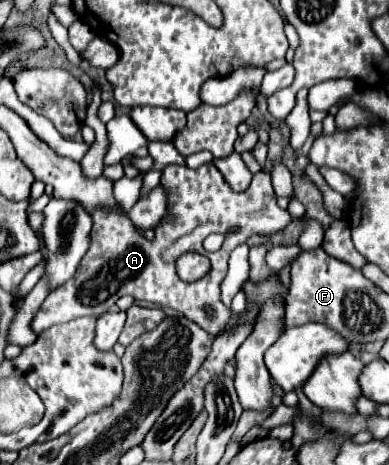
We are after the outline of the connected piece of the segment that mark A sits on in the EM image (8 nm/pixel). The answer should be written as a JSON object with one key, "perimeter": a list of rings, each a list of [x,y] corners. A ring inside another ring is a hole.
{"perimeter":[[[203,164],[197,170],[191,170],[187,166],[167,166],[163,170],[161,176],[161,184],[165,184],[165,190],[169,192],[169,212],[167,216],[157,224],[155,228],[155,238],[153,240],[145,240],[129,222],[129,218],[125,214],[115,214],[113,210],[107,208],[97,208],[91,216],[93,216],[93,238],[91,238],[91,246],[85,252],[85,256],[79,262],[77,274],[67,280],[65,284],[61,284],[59,288],[55,288],[53,292],[49,292],[49,296],[45,298],[45,302],[39,306],[35,318],[31,320],[31,330],[35,334],[41,334],[43,330],[55,326],[55,324],[65,324],[69,320],[81,318],[81,316],[99,316],[105,314],[111,306],[115,306],[117,298],[129,294],[135,300],[145,300],[145,302],[153,302],[159,306],[169,306],[177,312],[181,312],[187,320],[195,322],[199,328],[203,328],[205,332],[209,332],[211,336],[217,336],[219,332],[225,332],[229,318],[231,318],[231,310],[221,302],[221,282],[225,278],[227,272],[227,260],[229,260],[229,252],[237,246],[243,244],[249,236],[253,234],[269,234],[269,232],[279,232],[281,228],[285,228],[291,221],[291,214],[287,210],[283,210],[277,206],[275,202],[275,192],[271,186],[271,176],[267,172],[259,172],[254,174],[251,184],[245,192],[235,192],[231,190],[231,186],[223,180],[223,174],[215,168],[215,164]],[[209,234],[225,234],[225,242],[217,252],[207,252],[203,248],[203,240]],[[185,252],[197,252],[203,254],[211,260],[211,270],[207,276],[203,276],[197,282],[183,282],[179,280],[177,272],[175,272],[175,260],[185,254]],[[203,306],[211,306],[215,310],[213,318],[207,318]]]}

